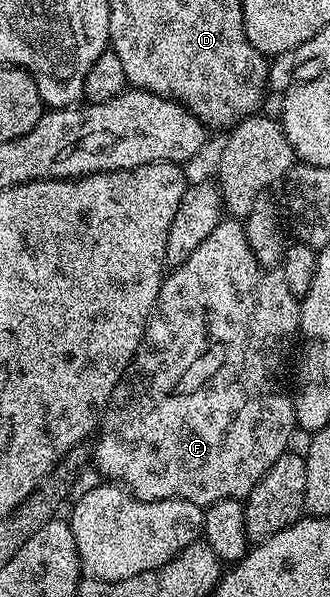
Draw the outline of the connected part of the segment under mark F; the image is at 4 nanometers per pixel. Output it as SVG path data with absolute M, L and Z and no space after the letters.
M222 220L213 229L212 235L208 235L208 239L204 239L204 243L200 243L200 247L196 247L196 251L192 251L188 259L184 259L184 263L173 266L165 274L158 303L154 306L149 323L146 324L140 347L120 383L116 383L108 399L106 412L102 415L102 424L96 430L98 441L93 442L93 464L98 464L99 471L106 476L103 478L125 487L141 501L187 501L205 507L229 497L245 499L252 487L260 483L268 467L272 467L272 463L276 463L276 459L280 459L280 455L287 452L288 437L296 428L292 389L291 386L290 389L286 386L286 364L290 361L290 352L293 349L295 352L299 337L300 301L292 295L292 291L288 291L284 275L277 268L266 268L257 261L248 243L246 226L241 220Z

